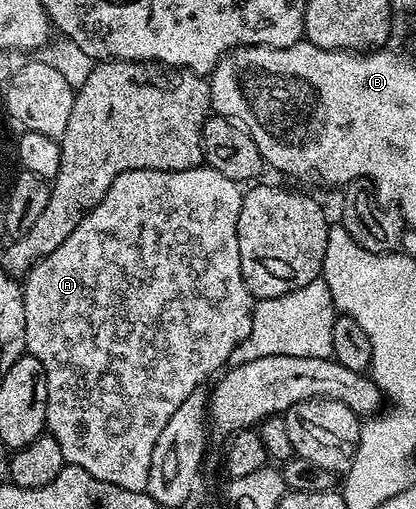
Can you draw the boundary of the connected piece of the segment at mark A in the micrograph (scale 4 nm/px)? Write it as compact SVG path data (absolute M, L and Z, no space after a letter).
M205 164L193 166L187 170L129 170L120 176L116 176L116 180L112 180L112 188L108 188L108 192L104 192L104 200L100 200L100 204L96 204L96 208L89 210L84 216L84 220L80 220L80 224L76 224L72 236L68 236L68 240L64 240L64 244L60 244L60 248L56 248L56 252L52 252L47 258L36 263L30 269L29 274L26 275L22 286L26 349L36 360L40 360L40 364L46 373L46 387L48 388L46 430L56 440L56 444L60 444L60 452L64 452L64 460L67 464L79 466L89 475L95 476L98 480L104 480L113 486L125 488L129 491L144 492L148 482L148 470L152 468L152 448L156 448L156 440L160 440L160 432L164 432L164 424L168 424L168 420L172 420L172 412L176 412L176 408L180 408L180 404L184 404L184 400L188 400L188 396L192 396L192 392L197 386L201 386L207 381L205 378L209 374L215 373L214 375L217 375L229 363L234 349L246 339L248 332L252 332L252 316L254 315L256 299L244 284L244 276L240 272L240 240L236 236L236 220L240 216L243 193L243 187L239 183L228 180L228 176L224 176L224 172L216 172Z

